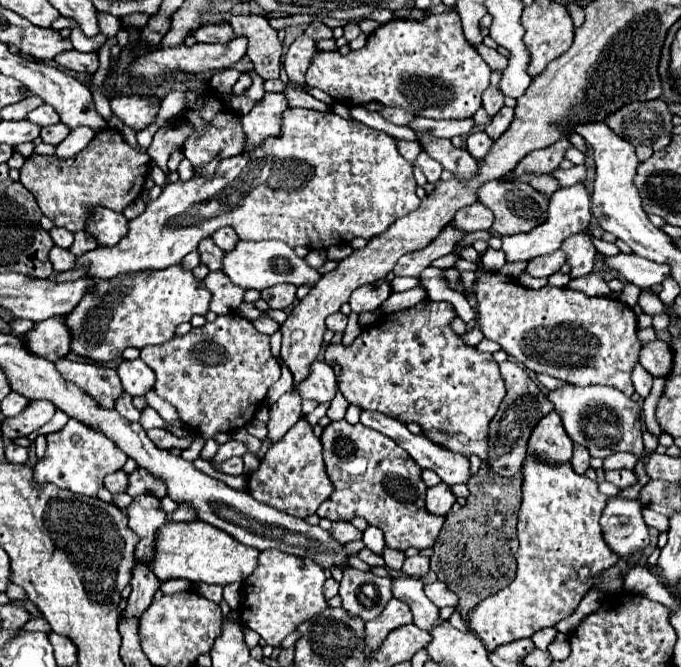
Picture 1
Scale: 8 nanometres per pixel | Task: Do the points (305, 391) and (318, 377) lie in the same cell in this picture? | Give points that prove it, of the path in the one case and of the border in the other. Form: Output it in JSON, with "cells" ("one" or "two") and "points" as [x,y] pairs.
{"cells":"one","points":[[307,387]]}

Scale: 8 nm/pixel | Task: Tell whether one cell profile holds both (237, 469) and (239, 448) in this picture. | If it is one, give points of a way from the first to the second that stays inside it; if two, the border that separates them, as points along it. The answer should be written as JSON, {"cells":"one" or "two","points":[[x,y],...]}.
{"cells":"two","points":[[216,467],[221,465],[222,462],[227,461],[227,459],[232,459],[236,456],[243,456]]}

